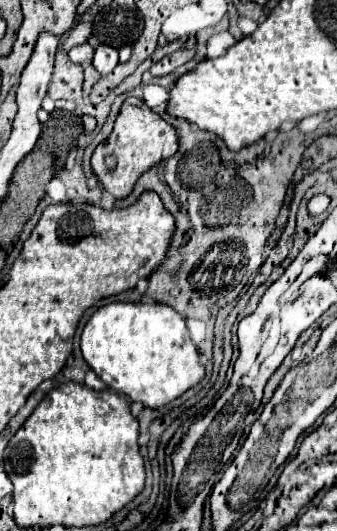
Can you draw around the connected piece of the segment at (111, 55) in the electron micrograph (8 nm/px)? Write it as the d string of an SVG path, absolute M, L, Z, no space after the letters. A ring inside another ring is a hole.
M97 46L95 56L93 56L93 66L99 74L109 74L117 66L117 60L119 60L119 54L115 48Z

